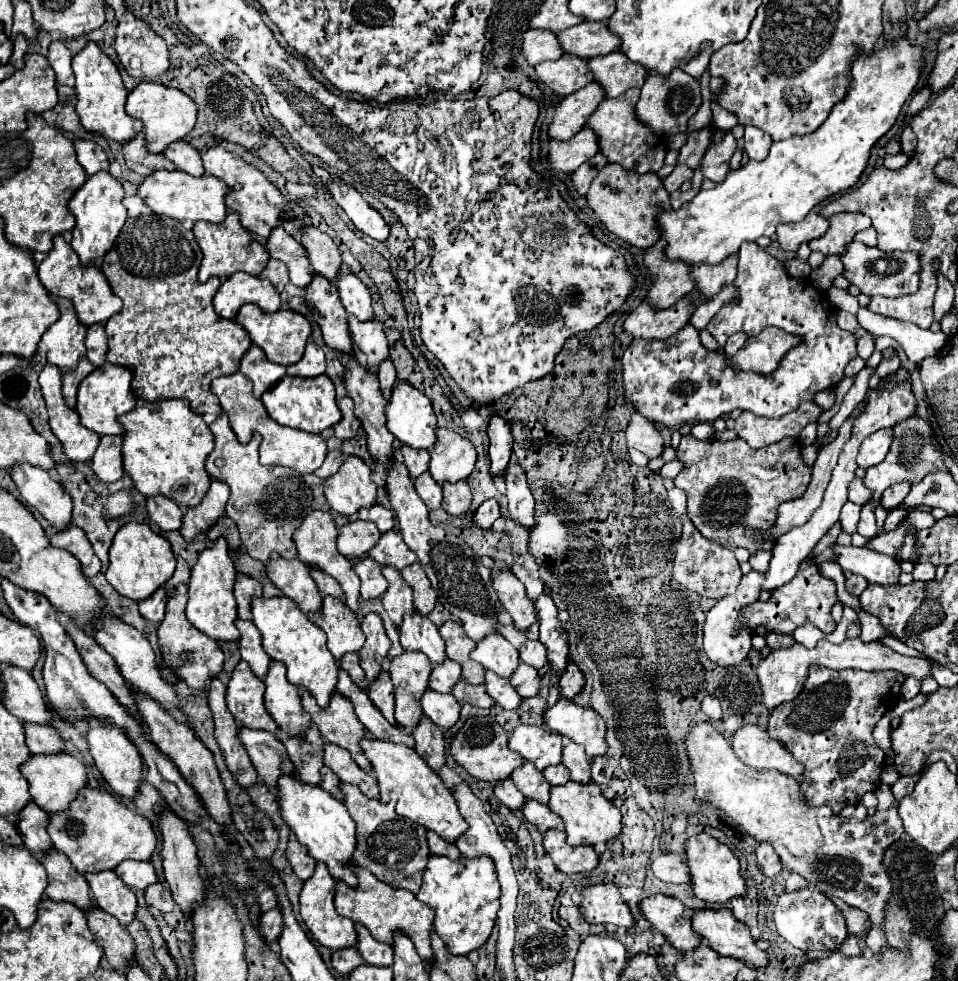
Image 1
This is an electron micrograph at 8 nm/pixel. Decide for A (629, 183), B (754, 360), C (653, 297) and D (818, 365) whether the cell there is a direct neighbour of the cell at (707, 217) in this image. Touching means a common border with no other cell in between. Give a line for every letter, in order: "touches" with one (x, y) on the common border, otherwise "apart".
A: touches (655, 221)
B: apart
C: touches (668, 258)
D: touches (742, 244)

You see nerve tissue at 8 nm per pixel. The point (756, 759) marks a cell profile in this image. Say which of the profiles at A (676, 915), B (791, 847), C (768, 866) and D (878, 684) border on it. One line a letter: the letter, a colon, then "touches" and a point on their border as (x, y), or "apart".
A: apart
B: touches (759, 768)
C: apart
D: touches (787, 750)

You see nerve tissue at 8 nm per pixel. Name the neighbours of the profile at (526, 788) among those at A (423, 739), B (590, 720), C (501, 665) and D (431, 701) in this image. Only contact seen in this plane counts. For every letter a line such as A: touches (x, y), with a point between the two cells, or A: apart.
A: apart
B: apart
C: apart
D: apart

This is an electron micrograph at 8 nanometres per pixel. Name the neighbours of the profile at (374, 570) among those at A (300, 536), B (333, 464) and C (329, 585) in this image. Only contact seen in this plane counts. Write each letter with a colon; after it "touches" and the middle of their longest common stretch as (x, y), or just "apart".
A: touches (359, 580)
B: apart
C: apart

